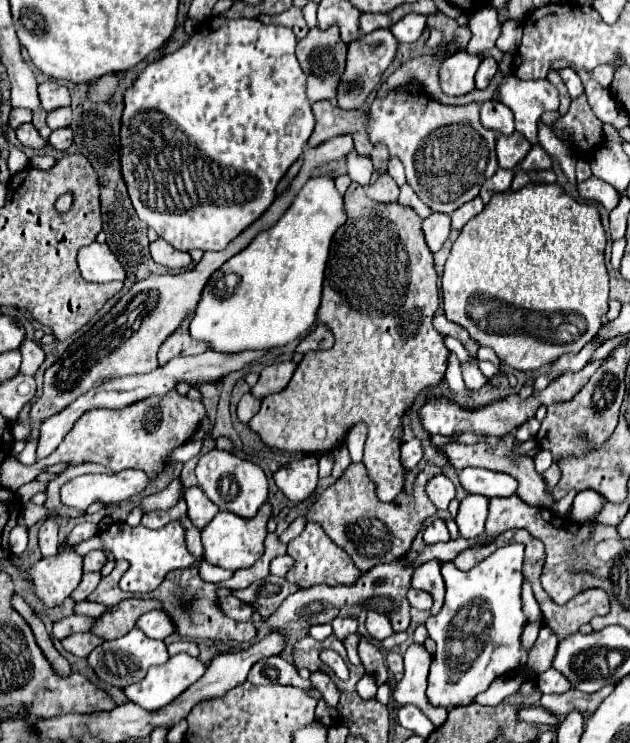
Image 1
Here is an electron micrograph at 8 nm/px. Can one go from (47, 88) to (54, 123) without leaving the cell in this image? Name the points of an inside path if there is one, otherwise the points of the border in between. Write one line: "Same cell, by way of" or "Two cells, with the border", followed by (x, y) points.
Two cells, with the border (48, 113), (52, 112), (52, 110), (57, 110), (58, 108), (71, 107)

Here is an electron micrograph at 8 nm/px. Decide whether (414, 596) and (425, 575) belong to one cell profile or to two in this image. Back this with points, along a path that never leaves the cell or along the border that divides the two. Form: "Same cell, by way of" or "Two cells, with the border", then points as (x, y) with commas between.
Two cells, with the border (411, 588), (415, 588), (416, 590), (422, 589), (432, 594), (432, 596), (434, 597), (434, 605), (432, 606), (432, 609), (430, 611)

